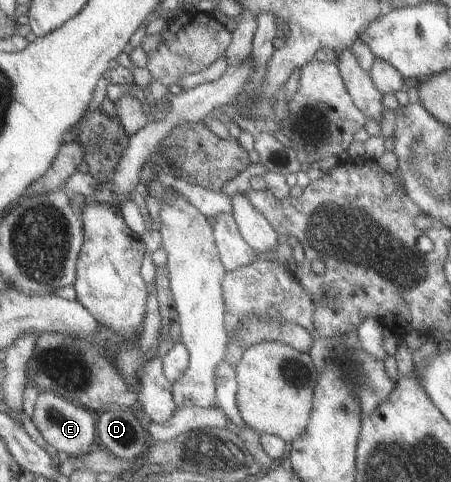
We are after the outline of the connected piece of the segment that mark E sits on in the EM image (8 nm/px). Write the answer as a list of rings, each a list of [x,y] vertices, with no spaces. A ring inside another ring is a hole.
[[[40,390],[34,402],[31,416],[32,424],[45,444],[50,444],[56,452],[64,452],[69,457],[86,454],[92,442],[96,441],[95,414],[88,409],[76,406],[68,399],[58,396],[54,391]]]

